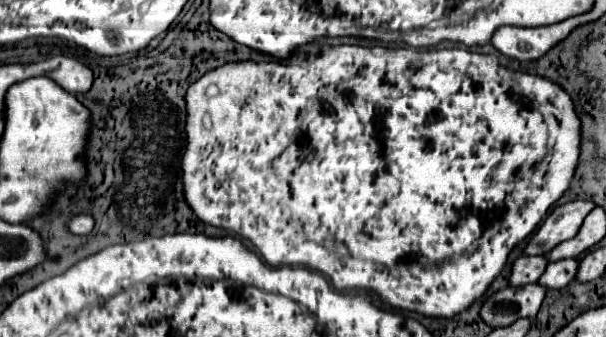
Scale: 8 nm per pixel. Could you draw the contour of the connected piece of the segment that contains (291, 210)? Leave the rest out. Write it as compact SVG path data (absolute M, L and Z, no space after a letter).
M327 44L317 54L295 54L285 60L227 62L191 84L185 104L187 148L181 158L183 196L201 222L249 240L273 268L309 268L327 276L339 292L367 290L391 308L419 312L431 318L453 318L487 294L495 278L501 276L509 252L545 220L547 210L569 190L581 154L581 118L563 86L537 74L515 72L503 66L495 54L471 52L465 46L387 48Z

